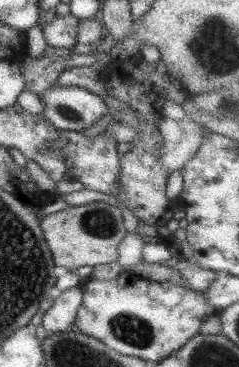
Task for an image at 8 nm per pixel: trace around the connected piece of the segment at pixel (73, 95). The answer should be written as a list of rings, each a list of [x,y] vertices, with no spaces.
[[[54,85],[47,92],[41,93],[39,98],[43,102],[43,118],[61,131],[81,132],[101,119],[108,110],[101,98],[75,85],[67,88]]]

